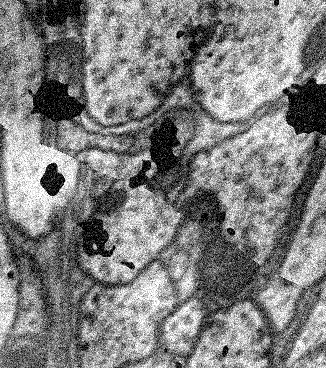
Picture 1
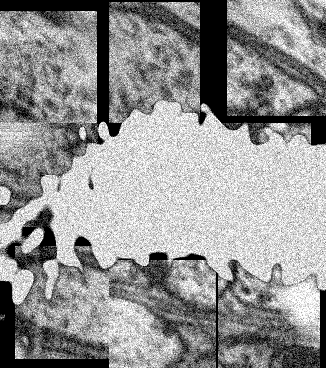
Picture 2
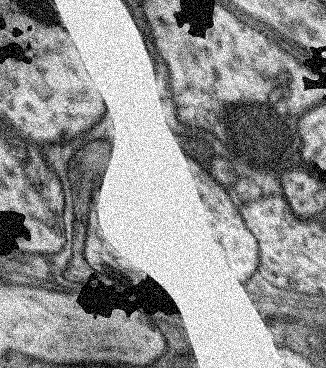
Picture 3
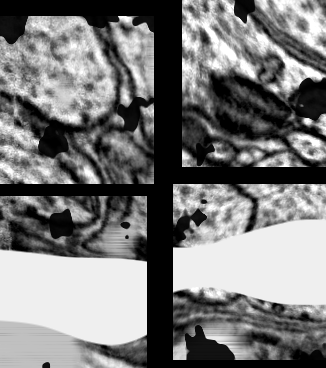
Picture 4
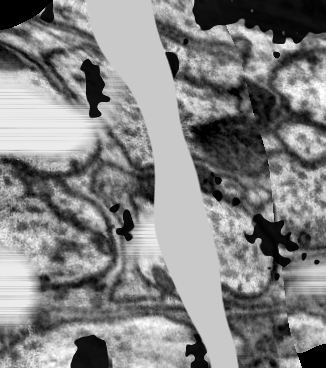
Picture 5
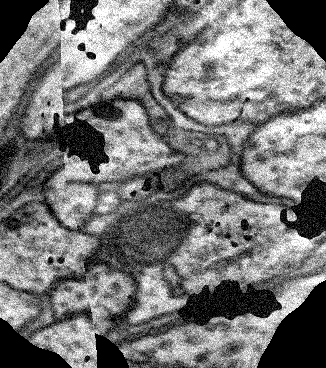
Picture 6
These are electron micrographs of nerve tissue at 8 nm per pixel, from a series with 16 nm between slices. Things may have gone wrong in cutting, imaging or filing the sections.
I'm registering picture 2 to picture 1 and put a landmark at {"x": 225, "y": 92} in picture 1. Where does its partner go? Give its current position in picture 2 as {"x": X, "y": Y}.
{"x": 84, "y": 105}

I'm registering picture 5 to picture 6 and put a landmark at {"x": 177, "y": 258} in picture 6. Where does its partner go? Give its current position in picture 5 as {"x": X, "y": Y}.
{"x": 229, "y": 111}

